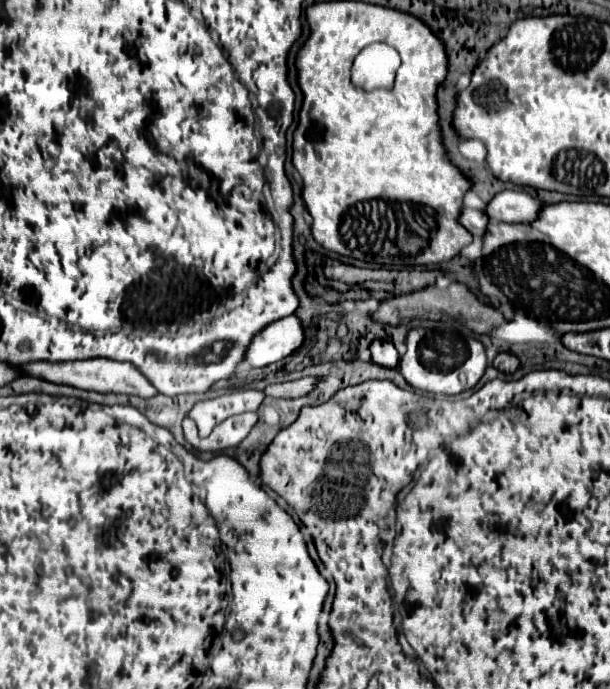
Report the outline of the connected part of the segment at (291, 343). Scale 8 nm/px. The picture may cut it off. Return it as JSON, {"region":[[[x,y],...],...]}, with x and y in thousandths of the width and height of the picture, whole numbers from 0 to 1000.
{"region":[[[477,456],[457,467],[444,467],[415,491],[402,525],[408,525],[411,531],[451,528],[487,511],[497,502],[497,496],[497,470],[484,456]]]}

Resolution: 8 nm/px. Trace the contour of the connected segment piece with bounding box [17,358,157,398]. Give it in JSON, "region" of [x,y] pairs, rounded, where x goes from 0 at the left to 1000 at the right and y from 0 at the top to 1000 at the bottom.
{"region":[[[146,520],[130,525],[48,525],[44,531],[28,531],[34,543],[57,543],[57,549],[74,549],[77,554],[123,560],[152,569],[185,569],[185,572],[218,572],[228,578],[248,578],[257,566],[241,554],[241,549],[211,525],[192,525],[175,520]]]}

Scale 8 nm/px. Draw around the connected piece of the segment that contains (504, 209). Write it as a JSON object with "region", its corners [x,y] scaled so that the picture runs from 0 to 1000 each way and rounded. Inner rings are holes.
{"region":[[[828,276],[828,279],[818,279],[798,296],[795,308],[808,319],[844,325],[844,322],[874,322],[884,313],[887,302],[890,302],[890,293],[867,284],[864,279]]]}

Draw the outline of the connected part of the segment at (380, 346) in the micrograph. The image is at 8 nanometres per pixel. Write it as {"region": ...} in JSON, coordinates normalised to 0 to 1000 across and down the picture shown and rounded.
{"region":[[[611,493],[608,499],[608,520],[615,528],[625,528],[631,534],[644,534],[654,525],[654,514],[638,493]]]}

